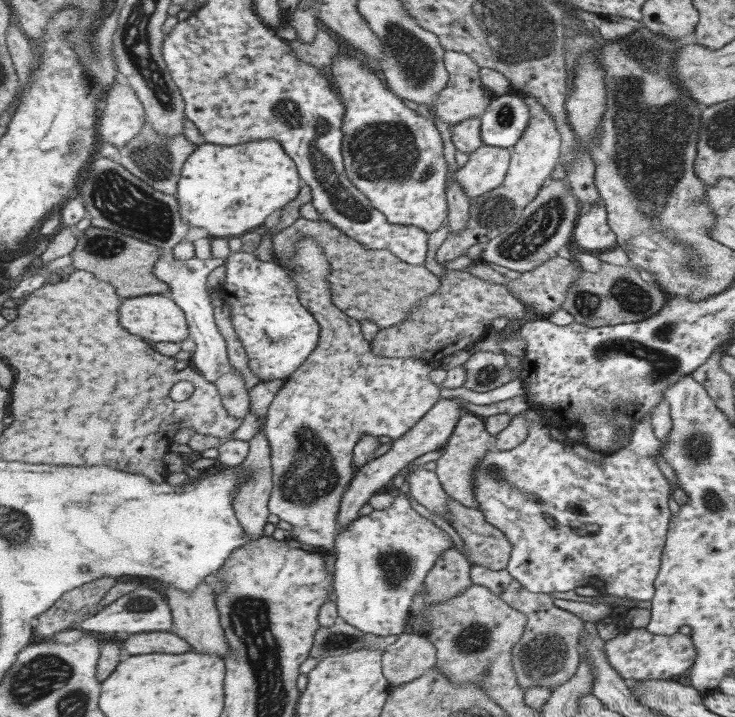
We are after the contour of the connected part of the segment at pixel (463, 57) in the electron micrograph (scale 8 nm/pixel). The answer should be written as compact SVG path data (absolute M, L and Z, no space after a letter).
M446 51L446 68L450 74L450 80L443 91L435 97L435 106L439 118L448 125L457 126L469 118L479 118L487 110L487 107L496 97L495 93L481 79L479 72L480 66L473 60L469 54L455 51Z

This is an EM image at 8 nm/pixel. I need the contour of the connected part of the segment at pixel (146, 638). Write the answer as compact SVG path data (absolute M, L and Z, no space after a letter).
M151 632L143 636L123 636L129 654L187 654L193 647L175 632Z

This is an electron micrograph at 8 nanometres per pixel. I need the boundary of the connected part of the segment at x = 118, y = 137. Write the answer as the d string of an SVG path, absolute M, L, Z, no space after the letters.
M124 79L117 80L104 95L104 106L99 112L103 141L123 148L142 132L146 120L145 105L135 89Z

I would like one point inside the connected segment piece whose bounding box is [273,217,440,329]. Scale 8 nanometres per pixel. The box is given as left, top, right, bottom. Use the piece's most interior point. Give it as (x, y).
(376, 286)

